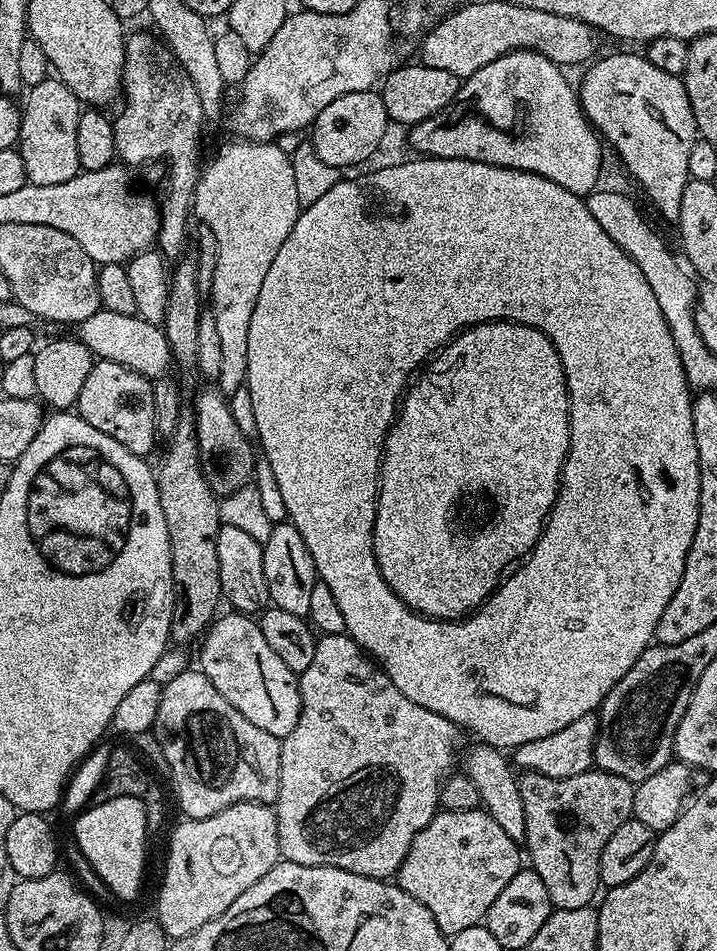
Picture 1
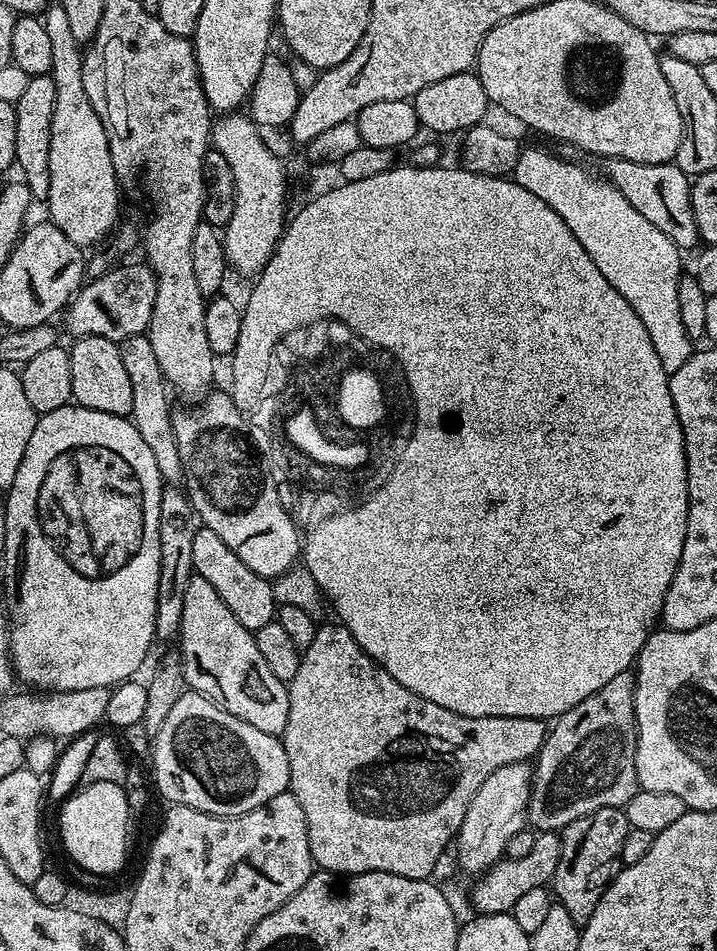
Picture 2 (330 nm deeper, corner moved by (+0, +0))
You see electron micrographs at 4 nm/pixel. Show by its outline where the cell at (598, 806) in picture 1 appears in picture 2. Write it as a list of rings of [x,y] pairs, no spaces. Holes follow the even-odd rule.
[[[603,808],[594,810],[563,829],[560,836],[560,861],[558,870],[554,870],[550,881],[551,891],[574,922],[584,925],[590,922],[594,906],[608,889],[608,884],[616,877],[622,865],[619,861],[622,854],[622,842],[628,833],[628,819],[623,808]]]

